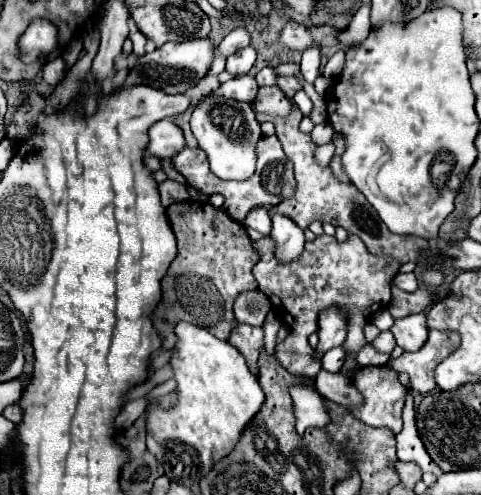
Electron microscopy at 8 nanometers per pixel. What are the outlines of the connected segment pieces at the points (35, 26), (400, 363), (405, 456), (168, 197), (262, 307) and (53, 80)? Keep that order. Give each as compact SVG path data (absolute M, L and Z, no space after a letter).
M44 18L30 22L26 32L20 36L18 58L24 64L36 62L42 54L52 54L58 48L58 28Z
M430 330L426 344L418 352L404 352L394 360L392 368L396 372L406 372L410 376L410 386L416 392L430 392L436 388L434 370L436 366L460 346L460 336L456 332Z
M411 395L406 396L404 406L404 428L396 436L398 440L398 458L400 460L416 460L424 472L432 472L434 476L442 476L442 470L438 464L430 458L426 452L418 428L416 428L416 418L414 418L414 399Z
M166 180L160 184L160 194L162 194L162 206L168 208L172 202L176 200L190 200L190 192L188 192L188 184L180 184L176 180Z
M260 290L242 292L234 302L236 320L250 326L262 326L268 310L270 310L270 300Z
M56 56L56 58L52 58L48 64L44 64L44 68L42 68L42 78L48 82L48 84L58 84L62 78L64 78L64 74L66 74L66 62L60 58L60 56Z

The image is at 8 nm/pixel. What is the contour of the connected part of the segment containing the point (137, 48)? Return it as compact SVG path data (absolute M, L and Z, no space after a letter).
M130 20L130 40L134 44L134 54L136 56L144 56L146 54L146 36L136 28L136 24Z

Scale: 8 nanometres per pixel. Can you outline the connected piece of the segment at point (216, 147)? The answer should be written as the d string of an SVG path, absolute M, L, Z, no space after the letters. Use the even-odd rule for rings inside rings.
M206 98L200 106L194 108L190 118L192 132L198 140L198 146L206 152L210 170L222 180L248 180L256 168L256 146L262 138L260 124L254 116L254 110L246 102L230 102ZM230 108L234 114L224 114Z

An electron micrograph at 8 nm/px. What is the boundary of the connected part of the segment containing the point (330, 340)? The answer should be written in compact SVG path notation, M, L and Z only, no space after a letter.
M330 307L320 313L318 319L319 341L314 350L314 358L322 358L324 352L342 346L347 335L347 314L336 307Z

